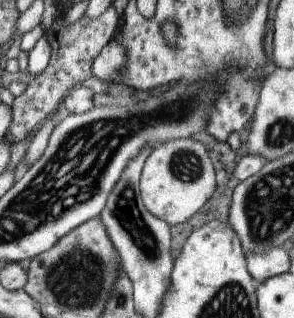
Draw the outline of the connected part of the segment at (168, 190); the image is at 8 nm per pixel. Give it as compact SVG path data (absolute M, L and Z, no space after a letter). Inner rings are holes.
M192 138L160 143L147 155L138 180L138 193L151 215L170 227L184 223L209 204L215 191L215 175L207 149Z

